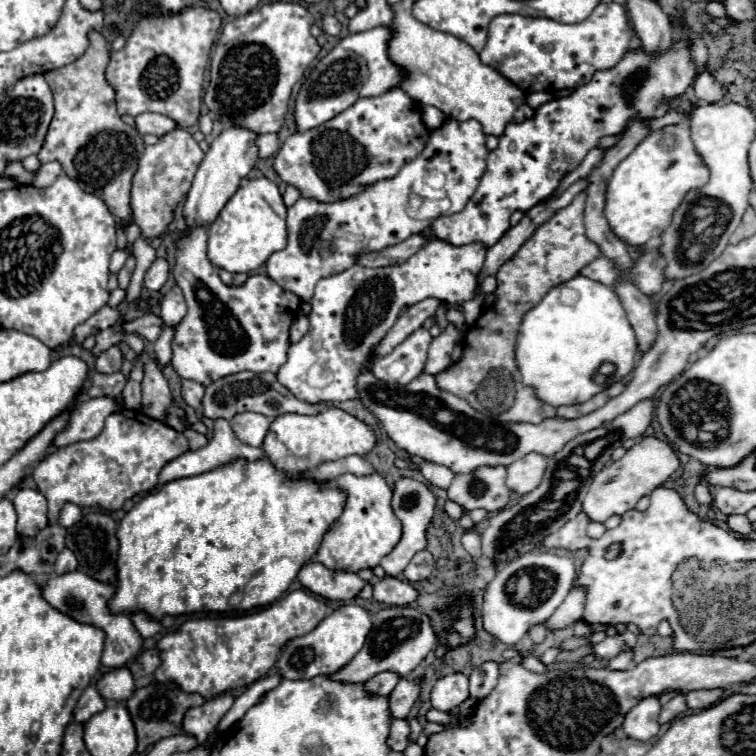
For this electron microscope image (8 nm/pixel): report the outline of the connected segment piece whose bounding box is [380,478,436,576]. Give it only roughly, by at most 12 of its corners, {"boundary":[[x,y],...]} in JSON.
{"boundary":[[402,478],[392,506],[402,540],[380,566],[404,572],[426,548],[436,496],[424,482]]}

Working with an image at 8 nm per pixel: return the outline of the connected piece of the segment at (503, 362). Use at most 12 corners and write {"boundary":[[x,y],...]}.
{"boundary":[[580,192],[496,274],[436,376],[496,422],[556,416],[514,358],[528,310],[602,252]]}

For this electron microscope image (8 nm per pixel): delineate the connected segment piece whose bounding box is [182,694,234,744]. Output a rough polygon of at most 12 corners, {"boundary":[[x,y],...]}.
{"boundary":[[222,694],[190,708],[182,732],[198,744],[214,732],[234,698]]}

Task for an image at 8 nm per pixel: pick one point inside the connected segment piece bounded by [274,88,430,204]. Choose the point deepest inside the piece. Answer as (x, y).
(370, 141)

